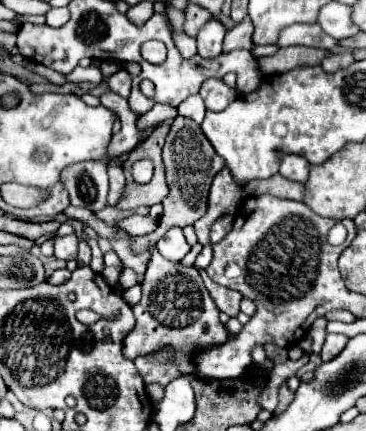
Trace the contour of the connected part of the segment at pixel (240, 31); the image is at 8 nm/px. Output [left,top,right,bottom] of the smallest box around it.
[224,16,254,52]

